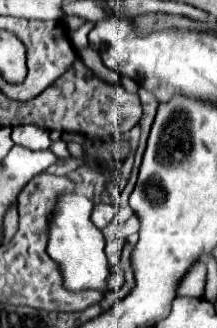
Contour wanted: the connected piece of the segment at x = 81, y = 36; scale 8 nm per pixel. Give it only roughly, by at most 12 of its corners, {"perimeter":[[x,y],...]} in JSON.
{"perimeter":[[85,22],[79,30],[69,32],[75,48],[87,46],[87,34],[93,22]]}

